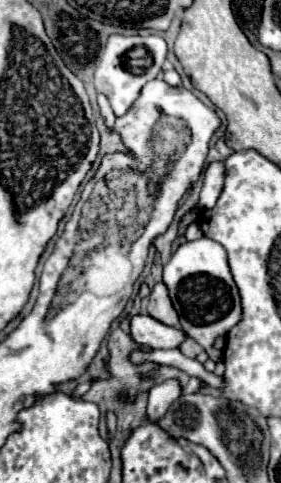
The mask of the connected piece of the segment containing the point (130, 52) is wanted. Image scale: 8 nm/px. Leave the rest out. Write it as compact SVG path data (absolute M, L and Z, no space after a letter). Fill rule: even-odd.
M111 35L109 37L105 51L101 55L101 61L95 69L93 83L95 83L95 89L109 99L117 117L127 113L127 109L139 97L139 89L143 89L143 85L147 81L151 81L159 75L161 65L165 61L165 55L167 55L167 43L161 35L149 35L149 37Z

